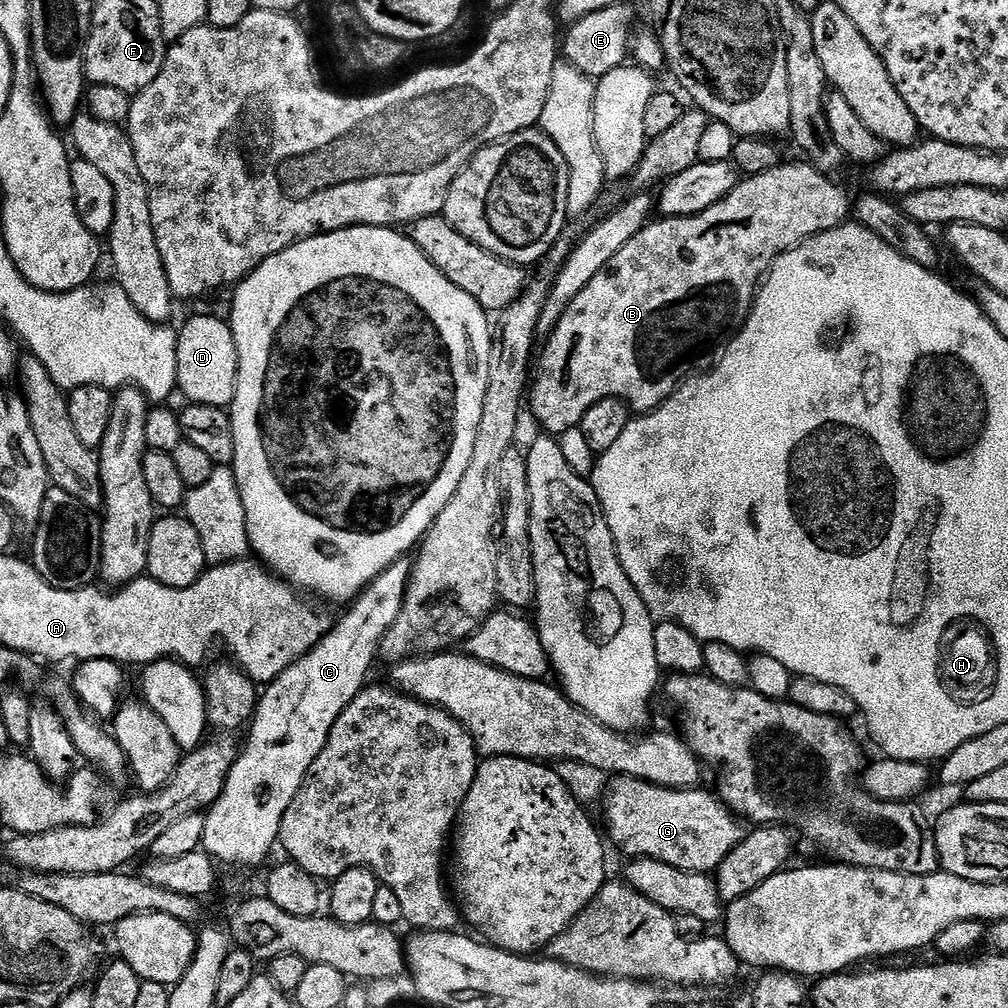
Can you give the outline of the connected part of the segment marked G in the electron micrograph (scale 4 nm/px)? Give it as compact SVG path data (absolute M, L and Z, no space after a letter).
M612 776L607 781L607 787L604 790L602 797L602 805L604 804L604 820L608 823L608 832L606 828L606 836L609 841L613 840L622 851L625 852L625 857L639 858L645 856L651 860L658 862L666 862L666 866L674 866L678 870L686 870L687 872L706 872L709 874L715 873L719 868L720 863L726 858L726 854L730 854L730 850L734 850L734 846L738 846L738 842L744 839L746 832L742 827L741 821L736 813L731 812L726 805L720 803L719 799L711 791L703 792L703 787L697 786L694 788L663 788L657 784L650 784L645 780L630 778L629 776Z

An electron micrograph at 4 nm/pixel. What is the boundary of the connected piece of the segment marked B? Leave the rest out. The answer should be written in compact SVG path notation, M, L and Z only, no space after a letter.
M781 162L774 170L741 179L736 188L730 190L726 198L722 198L722 202L710 206L710 210L702 210L702 214L656 218L641 232L634 234L634 238L630 238L630 242L626 242L626 246L622 246L622 250L618 250L618 254L614 254L614 258L610 258L610 262L602 266L594 282L590 282L590 286L586 286L586 290L582 290L582 294L578 294L578 298L574 298L574 302L566 306L562 318L543 341L544 349L541 352L539 349L538 359L534 364L534 375L530 380L530 402L532 398L532 412L536 415L537 422L548 431L545 433L559 434L577 427L586 410L590 410L590 406L606 398L624 401L636 414L653 412L663 400L671 398L672 393L688 379L690 374L703 374L709 371L713 367L714 357L725 347L729 337L739 332L740 327L748 321L752 306L756 302L757 291L766 273L775 264L776 258L784 252L789 252L791 248L797 248L804 241L819 236L822 232L834 230L849 219L854 208L853 201L851 199L848 201L847 190L832 180L835 179L831 175L818 171L807 162L801 164Z

